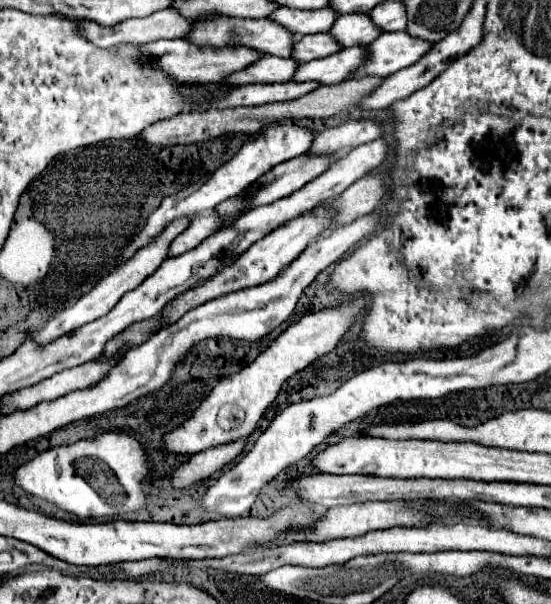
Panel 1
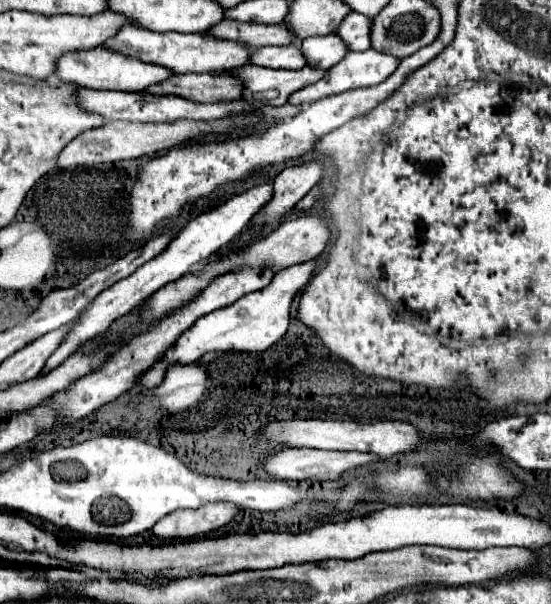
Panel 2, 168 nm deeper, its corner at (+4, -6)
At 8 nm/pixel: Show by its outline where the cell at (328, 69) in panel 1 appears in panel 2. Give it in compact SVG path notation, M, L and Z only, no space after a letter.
M246 65L242 69L232 69L244 81L244 99L254 103L256 107L264 105L284 105L296 89L304 85L312 85L312 81L320 81L326 69L304 69L288 71L288 69L260 69L256 65Z

